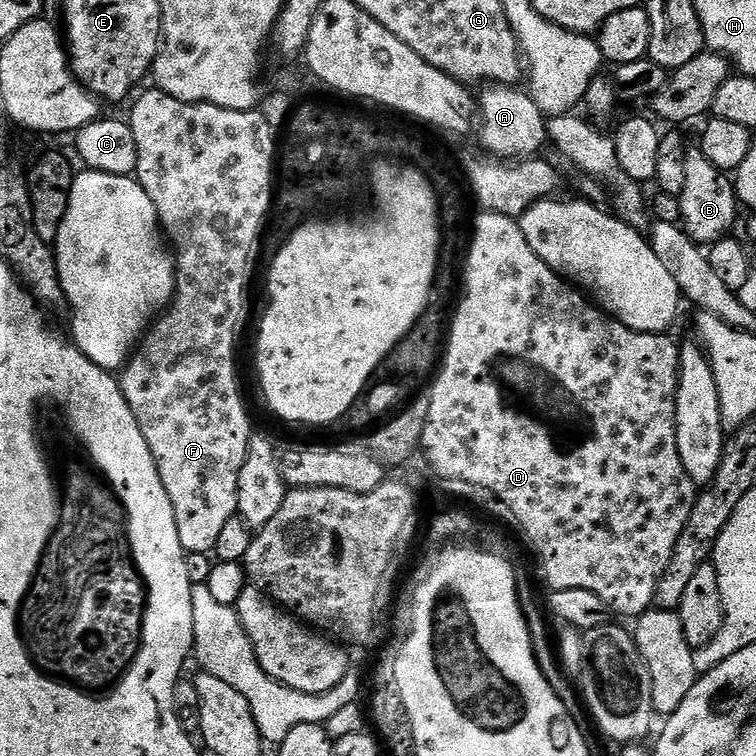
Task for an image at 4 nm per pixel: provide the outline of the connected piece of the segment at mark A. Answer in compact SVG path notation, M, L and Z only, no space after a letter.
M489 83L488 88L484 88L478 92L478 132L480 128L480 140L484 143L485 153L491 154L493 157L515 162L518 160L527 160L535 157L549 143L548 138L548 120L543 110L536 105L535 99L527 91L523 92L523 87L509 86L507 84Z

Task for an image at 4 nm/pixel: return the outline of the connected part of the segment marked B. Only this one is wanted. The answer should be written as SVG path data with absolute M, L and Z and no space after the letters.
M692 146L685 151L684 169L686 170L685 185L680 202L679 223L684 233L701 246L711 246L718 240L725 239L728 232L736 224L736 208L738 197L733 181L725 173L715 168L707 158L700 153L699 147Z

